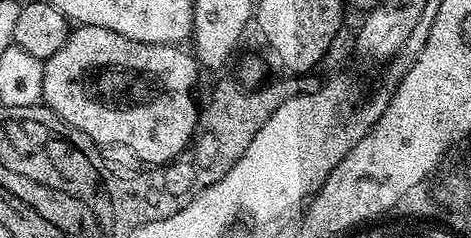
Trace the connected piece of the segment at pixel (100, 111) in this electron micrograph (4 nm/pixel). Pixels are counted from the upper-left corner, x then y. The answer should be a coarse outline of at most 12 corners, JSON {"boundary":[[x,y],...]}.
{"boundary":[[74,26],[44,106],[145,165],[189,146],[184,46]]}

